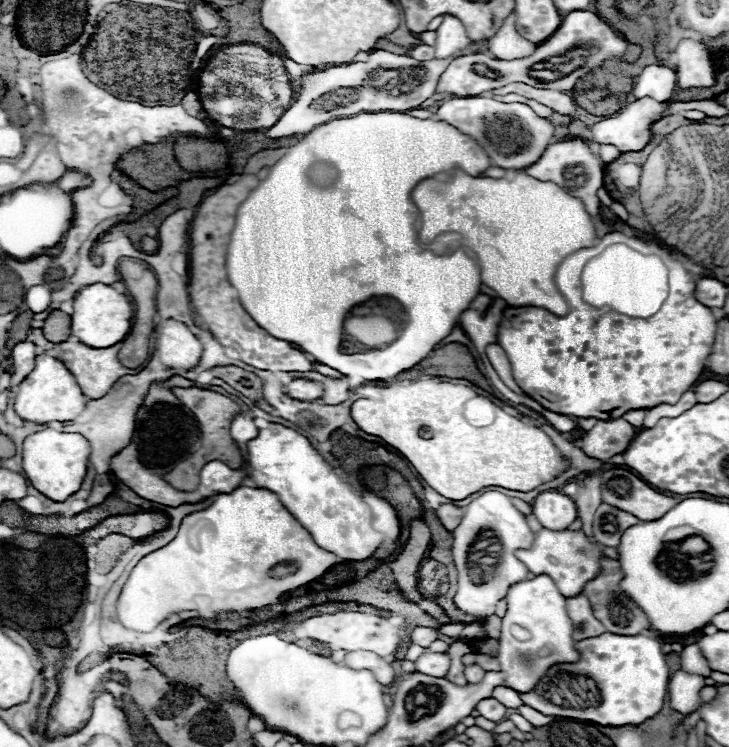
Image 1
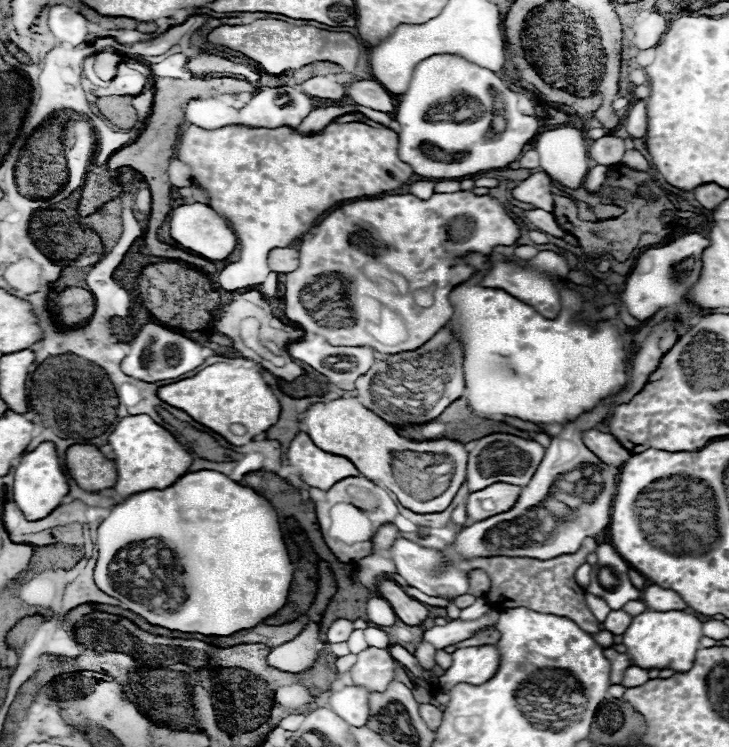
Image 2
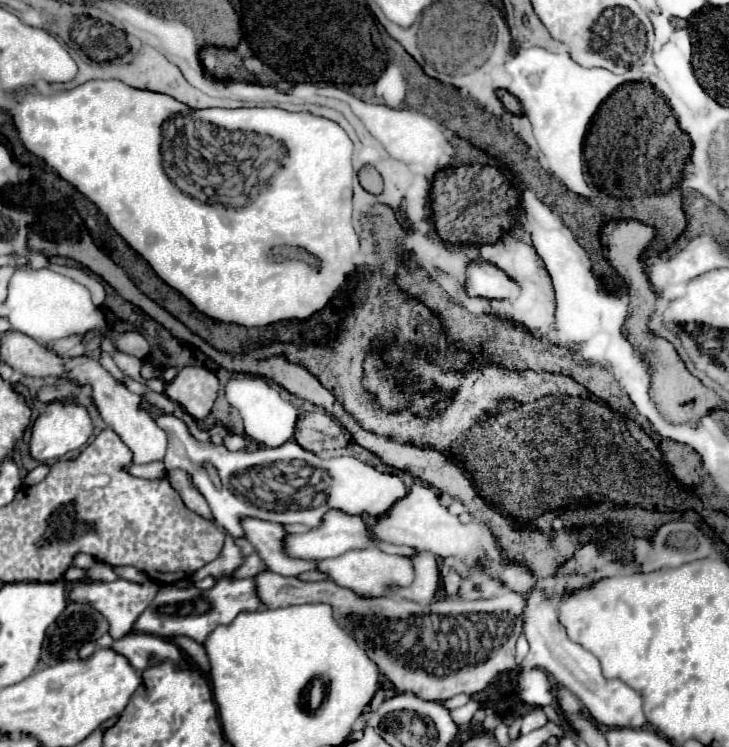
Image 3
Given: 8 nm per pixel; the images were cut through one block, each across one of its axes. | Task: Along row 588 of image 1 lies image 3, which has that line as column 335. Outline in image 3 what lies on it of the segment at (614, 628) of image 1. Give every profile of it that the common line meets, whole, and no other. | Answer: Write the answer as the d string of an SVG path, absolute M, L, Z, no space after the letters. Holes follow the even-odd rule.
M272 570L258 572L254 582L258 598L266 608L314 602L330 604L334 620L344 630L356 634L354 640L376 662L380 674L404 694L442 702L456 694L478 694L502 672L516 672L516 682L520 678L514 662L514 646L522 636L526 608L526 596L520 592L510 590L490 600L444 598L436 604L416 604L394 596L364 598L348 588L336 586L332 580L302 582ZM354 618L356 628L352 626Z

